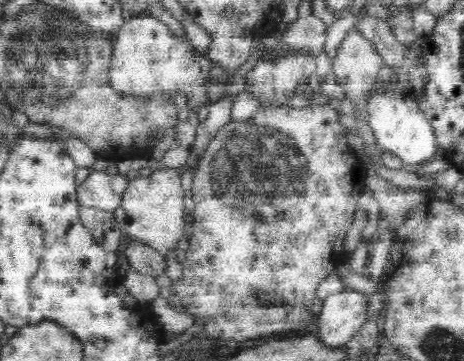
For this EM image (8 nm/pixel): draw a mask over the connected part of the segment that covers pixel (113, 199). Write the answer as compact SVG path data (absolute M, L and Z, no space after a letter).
M92 170L83 183L76 187L78 204L114 213L123 205L124 193L129 184L127 175Z

